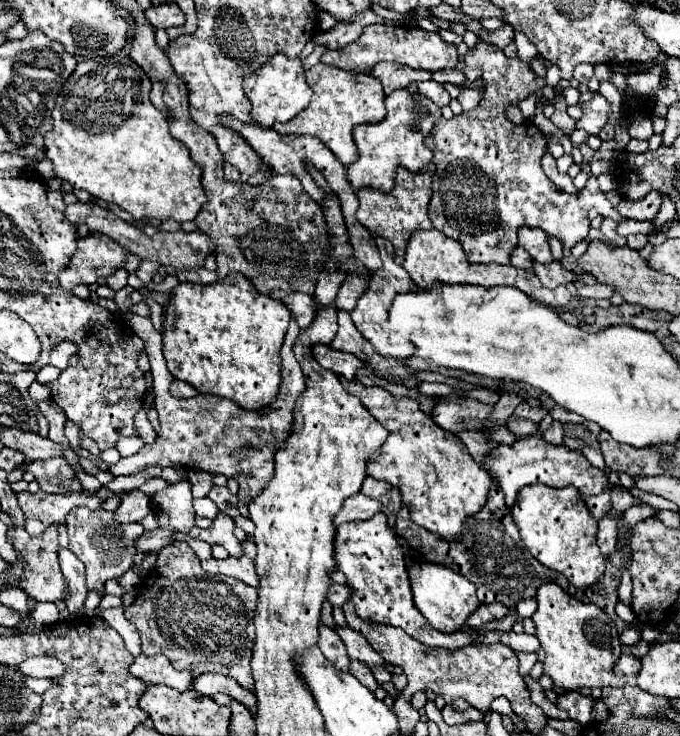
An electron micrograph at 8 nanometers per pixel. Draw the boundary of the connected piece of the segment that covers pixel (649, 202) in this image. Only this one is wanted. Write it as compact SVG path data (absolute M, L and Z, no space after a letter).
M650 191L646 197L638 199L638 201L630 201L630 199L622 199L616 207L616 211L622 217L628 219L636 219L636 221L654 221L658 215L658 205L662 203L662 195L658 191Z

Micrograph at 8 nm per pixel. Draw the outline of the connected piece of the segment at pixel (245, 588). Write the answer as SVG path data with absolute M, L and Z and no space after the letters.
M174 541L158 553L158 563L154 571L142 581L140 595L136 603L124 611L126 619L136 625L142 639L142 653L156 655L164 653L172 665L180 671L190 671L194 677L202 673L224 673L236 679L242 687L254 691L254 681L250 673L250 657L254 647L254 625L252 615L256 609L258 591L244 581L226 575L210 577L202 567L194 549L184 541Z

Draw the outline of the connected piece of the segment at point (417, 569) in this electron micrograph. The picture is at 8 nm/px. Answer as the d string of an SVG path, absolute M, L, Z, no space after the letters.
M412 561L412 565L408 567L408 575L412 585L414 605L438 631L444 633L456 631L458 627L464 625L466 617L476 609L476 605L480 605L480 601L476 599L476 587L458 573L452 573L452 569L444 569L444 565L428 565Z

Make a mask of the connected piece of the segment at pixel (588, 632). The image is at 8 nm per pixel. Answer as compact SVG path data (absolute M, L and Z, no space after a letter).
M544 583L536 591L538 609L532 615L536 625L536 637L546 651L544 673L554 681L556 687L568 691L580 687L606 687L606 685L624 685L624 679L612 673L616 659L622 653L618 631L614 621L596 605L582 603L568 593L564 593L556 583Z

